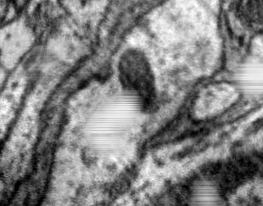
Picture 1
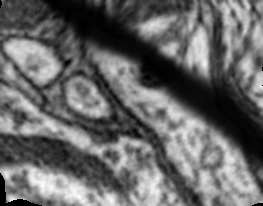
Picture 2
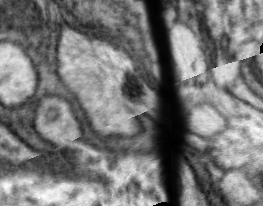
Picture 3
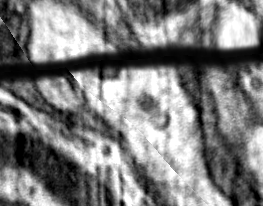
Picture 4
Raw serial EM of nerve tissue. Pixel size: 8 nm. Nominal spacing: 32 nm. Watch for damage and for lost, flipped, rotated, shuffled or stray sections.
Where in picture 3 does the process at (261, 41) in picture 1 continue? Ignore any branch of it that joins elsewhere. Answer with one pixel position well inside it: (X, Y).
(15, 84)

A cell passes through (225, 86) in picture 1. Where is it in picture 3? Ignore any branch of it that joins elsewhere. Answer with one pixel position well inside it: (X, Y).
(54, 124)

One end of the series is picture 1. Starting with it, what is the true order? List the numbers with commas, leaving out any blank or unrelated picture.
1, 4, 2, 3

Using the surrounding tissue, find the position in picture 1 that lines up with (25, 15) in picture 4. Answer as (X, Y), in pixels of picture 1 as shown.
(220, 11)

